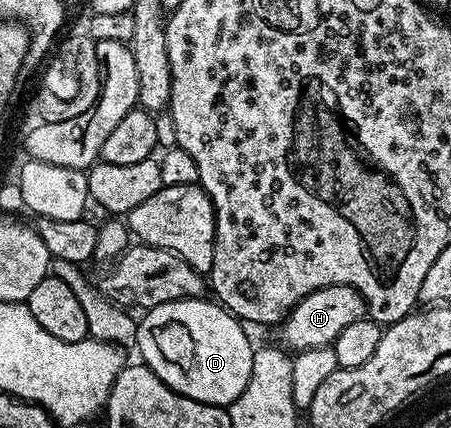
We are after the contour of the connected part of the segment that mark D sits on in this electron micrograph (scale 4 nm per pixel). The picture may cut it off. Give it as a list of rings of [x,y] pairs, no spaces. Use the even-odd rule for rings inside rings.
[[[208,298],[166,302],[162,306],[147,309],[139,317],[138,323],[135,347],[140,350],[139,359],[151,372],[158,374],[160,381],[170,386],[170,390],[186,398],[217,406],[230,406],[239,398],[242,390],[246,390],[252,373],[254,344],[248,341],[244,333],[245,325],[219,303]]]

